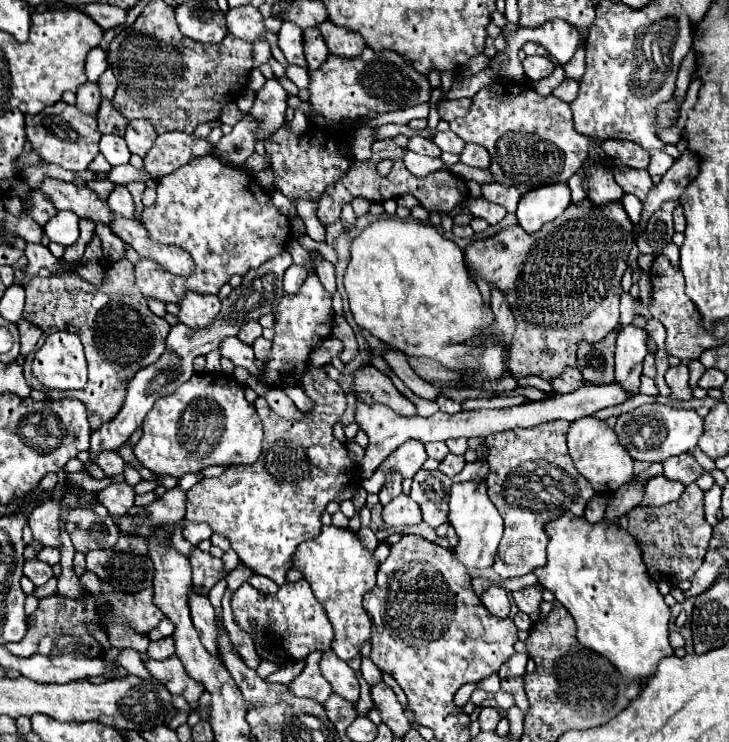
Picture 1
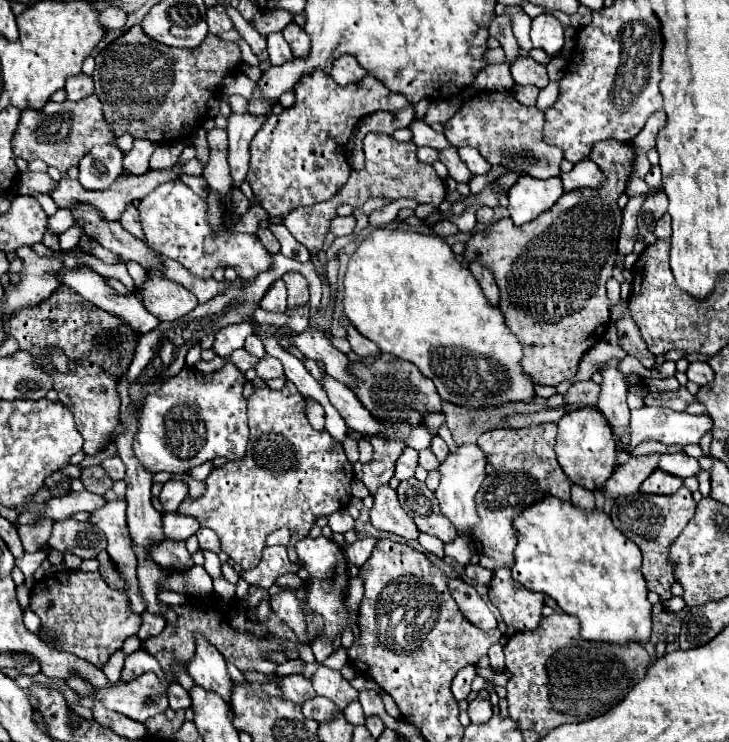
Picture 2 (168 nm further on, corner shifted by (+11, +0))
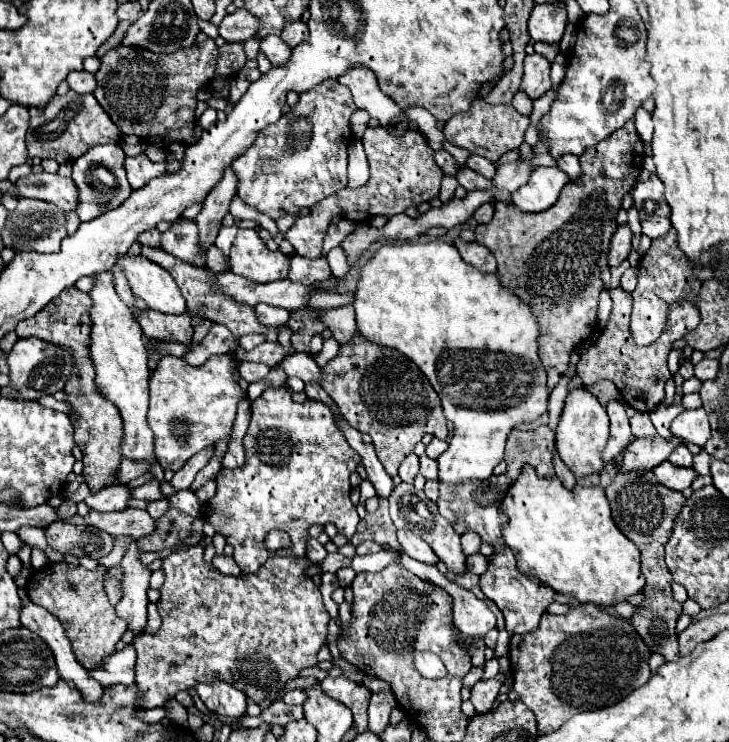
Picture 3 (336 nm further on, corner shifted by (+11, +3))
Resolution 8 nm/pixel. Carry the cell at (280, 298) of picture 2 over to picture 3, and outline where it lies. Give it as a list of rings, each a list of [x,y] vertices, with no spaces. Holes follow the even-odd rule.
[[[264,303],[256,305],[254,313],[256,313],[256,317],[260,317],[260,323],[264,323],[264,325],[284,325],[284,323],[288,323],[288,317],[290,317],[290,313],[286,309],[264,305]]]

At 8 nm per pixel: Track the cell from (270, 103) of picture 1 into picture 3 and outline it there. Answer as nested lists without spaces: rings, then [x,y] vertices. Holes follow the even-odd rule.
[[[228,167],[224,171],[222,181],[208,193],[200,213],[194,217],[200,233],[200,249],[206,251],[210,245],[214,245],[214,239],[220,231],[222,219],[228,213],[228,205],[234,195],[236,195],[236,175]]]

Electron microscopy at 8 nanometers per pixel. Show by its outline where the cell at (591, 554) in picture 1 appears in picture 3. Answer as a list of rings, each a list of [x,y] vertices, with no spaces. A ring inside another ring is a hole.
[[[526,465],[520,477],[512,481],[500,509],[508,515],[502,533],[506,545],[516,555],[520,573],[538,577],[556,593],[574,595],[578,603],[594,603],[598,607],[612,607],[616,601],[626,601],[628,595],[642,591],[644,575],[640,571],[640,551],[614,525],[602,487],[578,485],[576,489],[564,489],[558,477],[538,477],[536,471]]]

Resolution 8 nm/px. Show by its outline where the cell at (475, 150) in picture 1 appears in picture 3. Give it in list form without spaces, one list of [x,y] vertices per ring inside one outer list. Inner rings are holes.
[[[472,155],[470,159],[468,159],[468,163],[466,163],[472,171],[476,171],[476,173],[480,173],[480,175],[484,175],[486,179],[492,179],[494,177],[494,173],[496,173],[496,167],[494,167],[494,163],[490,163],[488,159],[484,159],[484,157],[480,157],[480,155]]]

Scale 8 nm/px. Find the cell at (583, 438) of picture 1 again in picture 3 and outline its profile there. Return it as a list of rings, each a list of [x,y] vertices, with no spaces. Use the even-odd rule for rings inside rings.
[[[576,387],[574,391],[568,393],[566,405],[562,409],[562,417],[556,429],[556,449],[560,459],[568,465],[568,469],[576,477],[584,477],[590,473],[600,473],[604,467],[600,453],[608,441],[608,429],[610,421],[606,415],[606,409],[592,397],[592,393],[586,391],[586,387]]]

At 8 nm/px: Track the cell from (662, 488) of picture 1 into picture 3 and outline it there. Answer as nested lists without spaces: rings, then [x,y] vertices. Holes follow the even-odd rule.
[[[670,461],[660,463],[654,469],[654,475],[658,477],[658,481],[662,485],[666,485],[668,489],[674,489],[674,491],[688,489],[692,485],[692,481],[698,477],[698,473],[692,467],[688,467],[688,469],[686,467],[676,467]]]

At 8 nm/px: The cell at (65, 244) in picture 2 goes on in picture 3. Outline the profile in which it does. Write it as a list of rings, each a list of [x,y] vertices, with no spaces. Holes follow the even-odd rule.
[[[110,143],[110,145],[92,147],[84,157],[78,157],[72,163],[72,181],[80,189],[80,205],[76,213],[82,221],[90,221],[110,209],[116,209],[116,205],[122,205],[130,197],[132,189],[126,179],[124,157],[126,155],[122,147],[118,143]],[[100,205],[102,205],[102,211],[100,211]]]

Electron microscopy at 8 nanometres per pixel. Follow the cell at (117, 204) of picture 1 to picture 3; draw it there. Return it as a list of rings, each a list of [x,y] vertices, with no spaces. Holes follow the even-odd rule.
[[[152,229],[152,231],[146,231],[138,237],[138,241],[146,247],[154,247],[154,249],[160,249],[160,231],[158,229]]]

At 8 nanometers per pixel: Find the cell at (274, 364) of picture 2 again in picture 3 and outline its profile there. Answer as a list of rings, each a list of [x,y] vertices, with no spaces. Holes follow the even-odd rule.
[[[240,363],[240,367],[238,367],[240,377],[248,383],[262,381],[268,375],[268,371],[270,371],[270,367],[262,365],[262,363]]]

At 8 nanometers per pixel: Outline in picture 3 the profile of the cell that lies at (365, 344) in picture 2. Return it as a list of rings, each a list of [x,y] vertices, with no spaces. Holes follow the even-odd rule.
[[[344,305],[328,311],[320,311],[318,319],[332,331],[332,337],[338,343],[348,343],[356,333],[355,310],[353,305]]]

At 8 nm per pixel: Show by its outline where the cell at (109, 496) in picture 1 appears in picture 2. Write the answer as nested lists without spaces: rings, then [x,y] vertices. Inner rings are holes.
[[[110,500],[104,504],[104,508],[96,510],[90,518],[92,524],[96,524],[108,540],[108,554],[116,562],[118,570],[124,574],[122,578],[128,582],[128,596],[130,596],[130,608],[132,612],[144,612],[146,604],[138,596],[138,580],[136,580],[136,556],[132,550],[132,540],[128,536],[126,528],[126,500]]]

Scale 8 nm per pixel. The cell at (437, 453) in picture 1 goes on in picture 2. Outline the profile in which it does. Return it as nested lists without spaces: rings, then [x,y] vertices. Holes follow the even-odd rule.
[[[426,448],[424,452],[420,452],[420,466],[424,470],[434,470],[434,468],[440,466],[440,462],[436,460],[436,456],[432,456],[432,450],[430,448]]]

